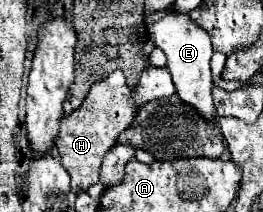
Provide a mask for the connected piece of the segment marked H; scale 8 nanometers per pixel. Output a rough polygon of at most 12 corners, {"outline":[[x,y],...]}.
{"outline":[[116,69],[60,121],[72,191],[98,183],[136,103]]}

